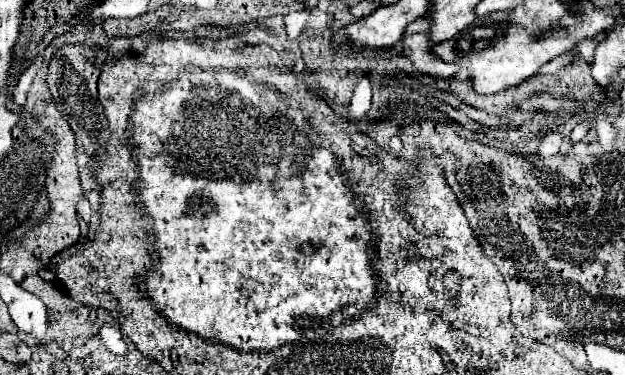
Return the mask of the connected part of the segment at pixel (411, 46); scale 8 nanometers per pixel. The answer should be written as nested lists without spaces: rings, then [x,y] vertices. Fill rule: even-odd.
[[[424,16],[406,28],[402,38],[402,44],[404,44],[402,50],[408,58],[412,58],[414,68],[418,72],[428,74],[432,78],[450,78],[456,74],[458,66],[440,60],[432,52],[436,42],[430,38],[430,20],[432,20],[430,16]]]

